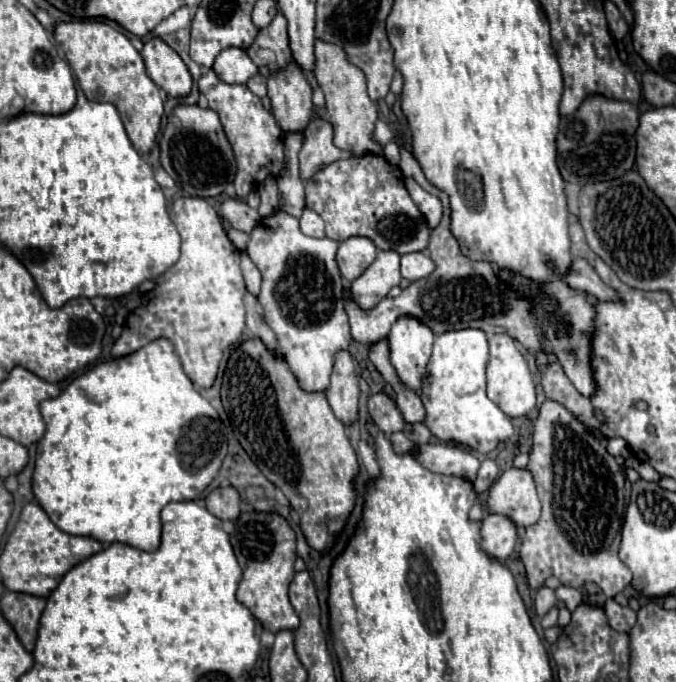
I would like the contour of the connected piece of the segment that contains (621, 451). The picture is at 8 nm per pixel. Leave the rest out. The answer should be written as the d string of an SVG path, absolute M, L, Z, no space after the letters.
M616 437L616 439L610 439L610 441L608 441L608 453L614 455L614 457L626 459L626 455L628 455L630 451L628 451L628 445L624 443L624 439Z

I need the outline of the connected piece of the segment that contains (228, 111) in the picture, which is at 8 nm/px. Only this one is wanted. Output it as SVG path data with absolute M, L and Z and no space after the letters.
M210 69L206 75L198 79L200 93L208 99L208 107L220 115L224 133L234 149L236 159L236 177L234 187L238 197L246 197L250 191L256 189L266 177L278 175L284 163L284 133L272 113L264 109L258 95L254 95L246 85L228 85L218 79L218 75Z

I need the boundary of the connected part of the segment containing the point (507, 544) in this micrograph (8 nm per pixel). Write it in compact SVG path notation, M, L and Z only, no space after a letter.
M488 513L482 519L482 549L498 561L504 561L516 545L518 527L506 515Z

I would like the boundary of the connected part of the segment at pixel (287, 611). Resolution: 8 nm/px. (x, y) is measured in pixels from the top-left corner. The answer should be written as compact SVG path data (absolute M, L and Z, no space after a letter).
M246 511L236 519L236 529L230 535L236 559L244 569L238 585L238 601L244 603L250 613L264 625L264 629L278 633L282 629L296 629L298 615L288 599L288 585L294 577L296 561L296 533L288 521L278 513Z

